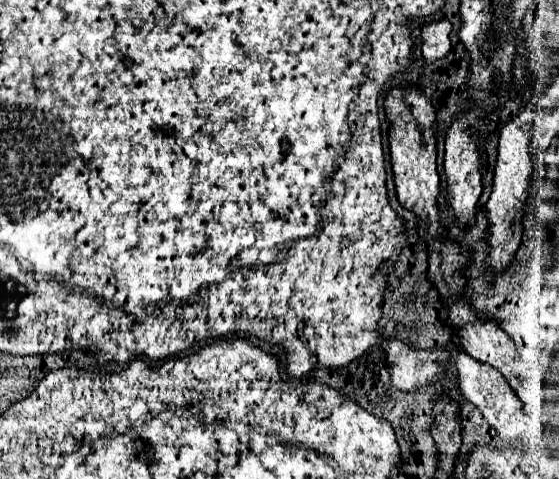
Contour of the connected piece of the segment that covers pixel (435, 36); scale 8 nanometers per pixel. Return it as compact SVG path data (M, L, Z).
M440 19L436 23L422 27L422 39L424 39L422 51L426 53L426 59L438 61L450 53L450 37L448 37L450 31L452 25L448 19Z

